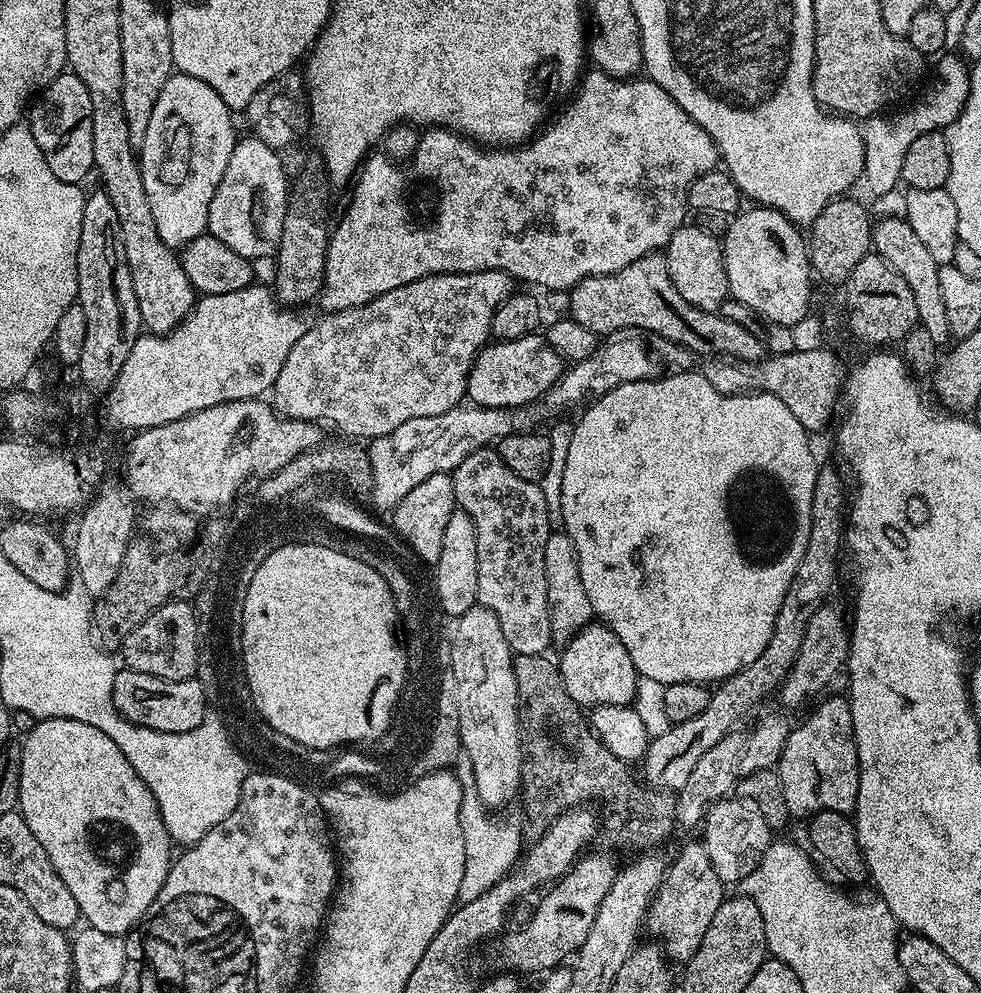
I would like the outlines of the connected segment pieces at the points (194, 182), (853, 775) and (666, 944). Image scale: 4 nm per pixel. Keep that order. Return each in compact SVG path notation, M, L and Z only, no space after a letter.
M173 74L166 86L162 86L158 102L154 102L154 114L150 114L150 126L146 126L138 159L146 198L150 198L150 214L154 214L158 238L162 238L167 248L183 249L185 244L207 233L210 202L218 190L218 182L222 182L222 174L226 174L230 154L234 154L238 139L238 131L232 125L232 116L233 109L228 108L226 102L218 98L215 90L206 86L206 82L183 74Z
M840 696L823 700L801 724L793 727L780 755L782 798L786 798L786 806L793 817L808 818L822 810L848 814L856 807L860 763L852 736L852 705Z
M703 843L688 844L677 854L676 860L674 856L644 918L647 935L649 932L652 935L649 937L659 938L662 941L664 955L669 961L686 962L694 954L694 950L702 946L706 929L709 928L714 913L718 911L718 906L722 906L726 898L724 890L726 884L714 872Z

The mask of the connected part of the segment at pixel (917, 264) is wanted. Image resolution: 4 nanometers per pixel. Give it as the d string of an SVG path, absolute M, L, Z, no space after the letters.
M888 216L885 220L877 219L873 223L872 248L875 255L894 266L894 270L902 274L906 286L910 286L910 294L914 294L914 306L918 306L919 327L924 328L926 334L930 334L930 338L934 338L938 346L944 346L944 343L947 345L950 340L950 322L946 318L946 302L942 302L942 289L938 283L941 265L936 264L931 254L926 251L926 246L922 246L918 234L914 234L907 219L897 216Z

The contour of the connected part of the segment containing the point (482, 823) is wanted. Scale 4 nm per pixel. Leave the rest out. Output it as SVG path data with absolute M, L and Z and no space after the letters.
M463 754L457 755L454 760L454 771L456 777L460 779L460 785L464 791L462 806L460 807L460 825L462 826L462 842L466 844L466 870L462 870L462 886L458 886L458 894L460 895L459 903L465 904L466 902L474 902L474 898L486 894L486 890L490 890L490 886L494 886L501 878L513 871L522 855L522 847L520 848L520 828L518 825L511 824L508 820L491 820L488 817L491 816L489 809L484 807L482 798L478 798L476 784L472 781L474 770L470 758Z

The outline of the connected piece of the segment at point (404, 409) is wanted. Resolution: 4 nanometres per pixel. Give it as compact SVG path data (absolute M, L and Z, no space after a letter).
M498 270L439 272L433 276L418 278L406 286L398 286L398 290L390 290L386 294L366 302L361 308L347 308L341 312L321 315L321 320L308 327L302 334L302 338L298 342L294 342L294 350L290 350L278 378L272 383L271 403L279 415L286 416L290 420L308 420L312 424L323 426L325 429L337 428L338 431L345 432L348 435L345 437L359 438L364 442L374 441L379 436L385 436L394 430L398 430L398 426L402 426L402 422L410 422L410 418L430 418L434 414L446 414L465 399L470 370L474 366L476 356L483 350L485 344L489 343L492 335L494 310L498 310L501 302L511 296L513 291L513 277Z

